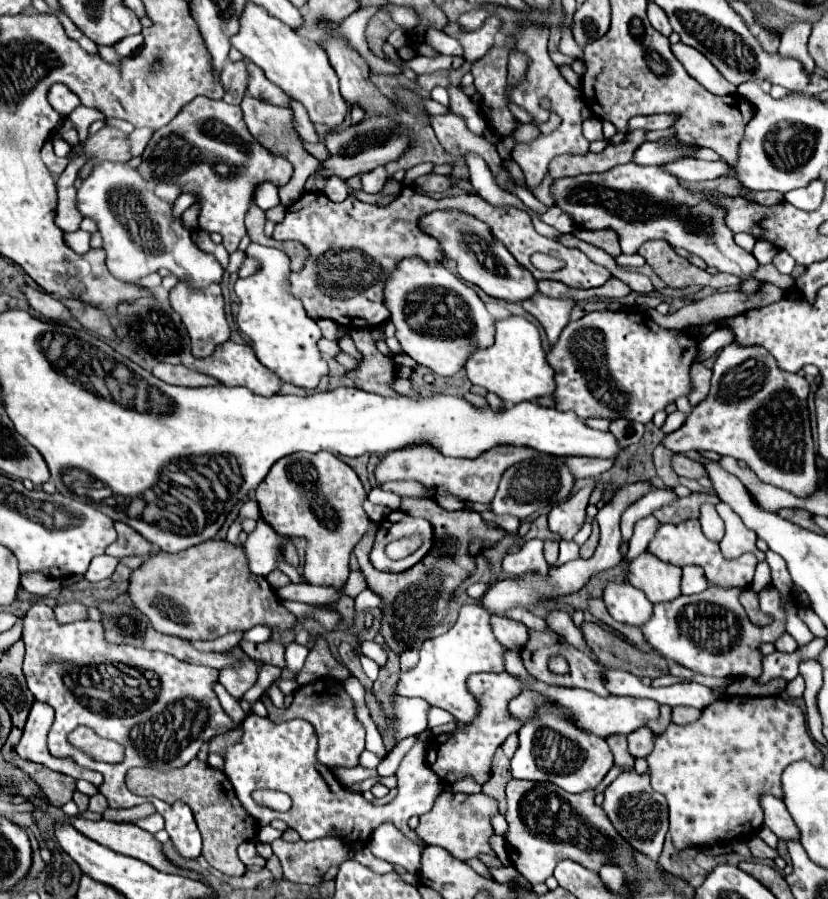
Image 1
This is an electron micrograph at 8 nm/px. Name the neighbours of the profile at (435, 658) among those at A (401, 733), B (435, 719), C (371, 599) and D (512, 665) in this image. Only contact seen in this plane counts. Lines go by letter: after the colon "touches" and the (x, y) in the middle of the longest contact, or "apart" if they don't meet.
A: touches (416, 697)
B: touches (444, 709)
C: apart
D: touches (503, 659)

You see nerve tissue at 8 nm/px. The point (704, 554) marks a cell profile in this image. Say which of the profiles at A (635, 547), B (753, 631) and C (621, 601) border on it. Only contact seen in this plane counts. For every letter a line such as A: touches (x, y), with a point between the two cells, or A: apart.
A: touches (652, 536)
B: touches (725, 589)
C: apart

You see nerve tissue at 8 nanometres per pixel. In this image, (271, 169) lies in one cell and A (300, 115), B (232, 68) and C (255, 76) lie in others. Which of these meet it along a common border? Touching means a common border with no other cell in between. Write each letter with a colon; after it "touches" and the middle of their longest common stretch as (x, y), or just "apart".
A: apart
B: touches (229, 103)
C: apart

